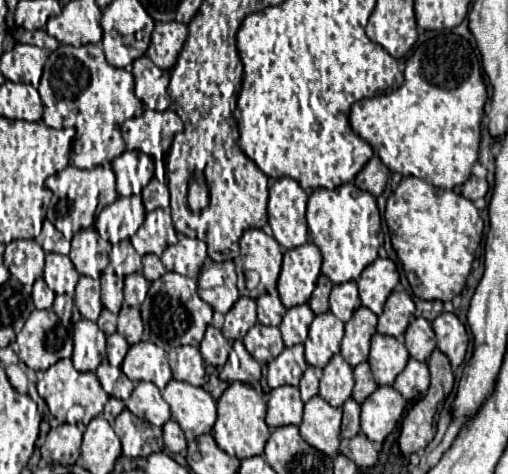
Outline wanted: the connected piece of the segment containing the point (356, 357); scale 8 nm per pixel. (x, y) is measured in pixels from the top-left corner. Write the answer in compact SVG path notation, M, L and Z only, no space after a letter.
M359 307L351 321L345 323L345 337L341 343L341 355L351 367L365 363L369 359L369 343L375 335L377 315L367 307Z

